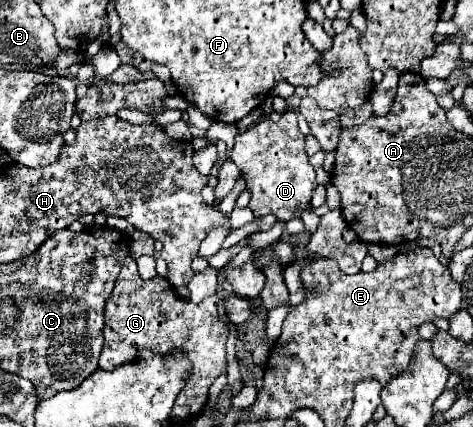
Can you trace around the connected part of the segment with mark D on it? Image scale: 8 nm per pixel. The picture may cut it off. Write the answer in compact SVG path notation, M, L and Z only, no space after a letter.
M287 110L279 122L263 118L247 132L237 134L231 160L247 180L247 190L251 192L249 208L255 216L273 214L279 222L289 222L309 208L317 178L305 152L305 136L297 128L297 112Z

